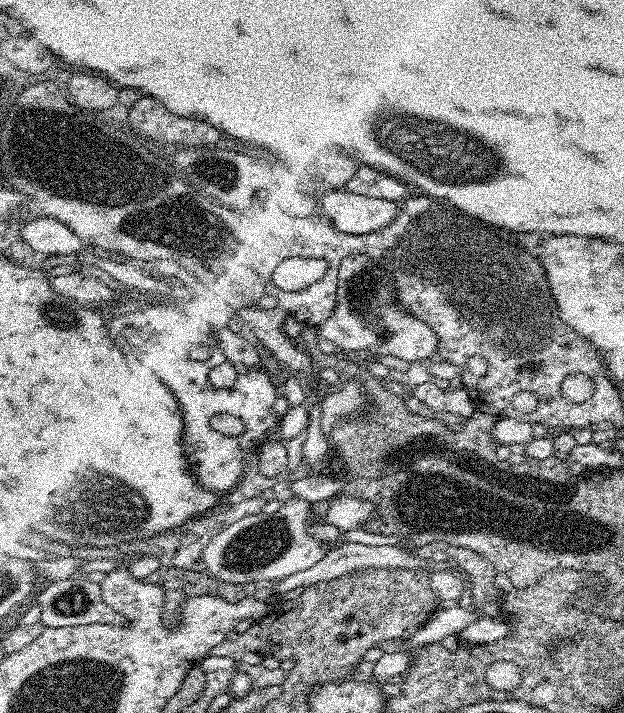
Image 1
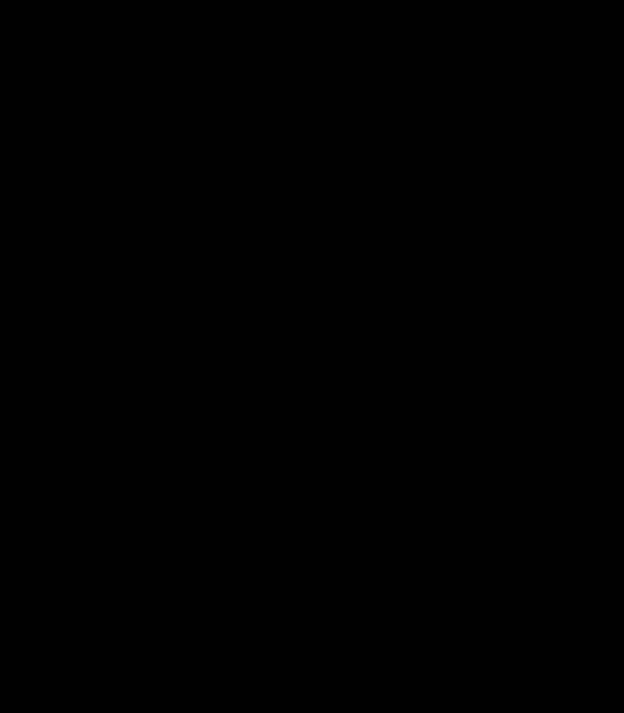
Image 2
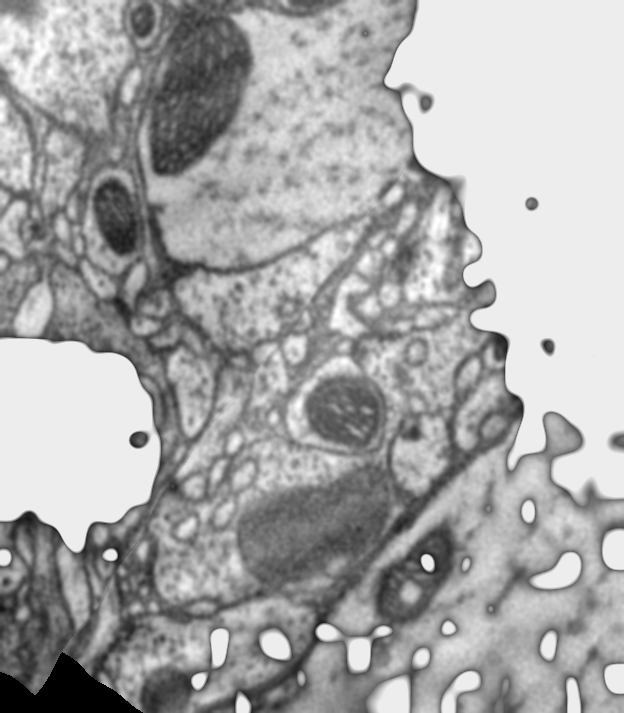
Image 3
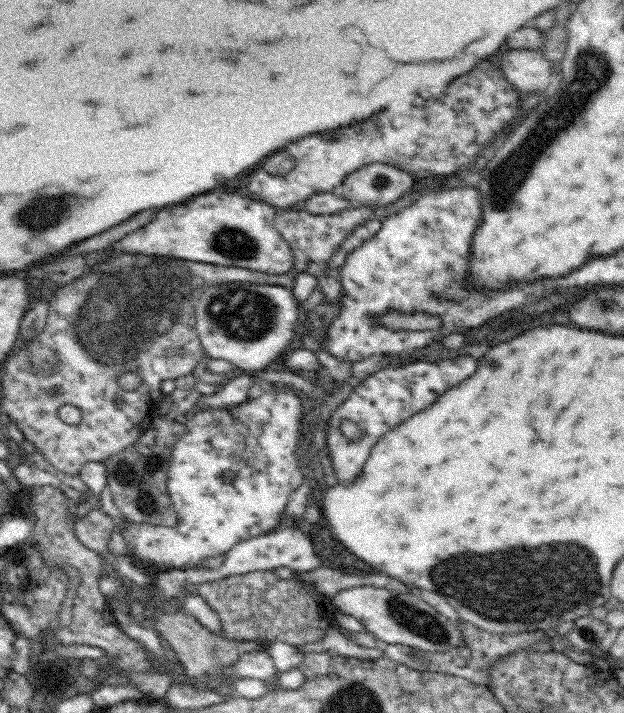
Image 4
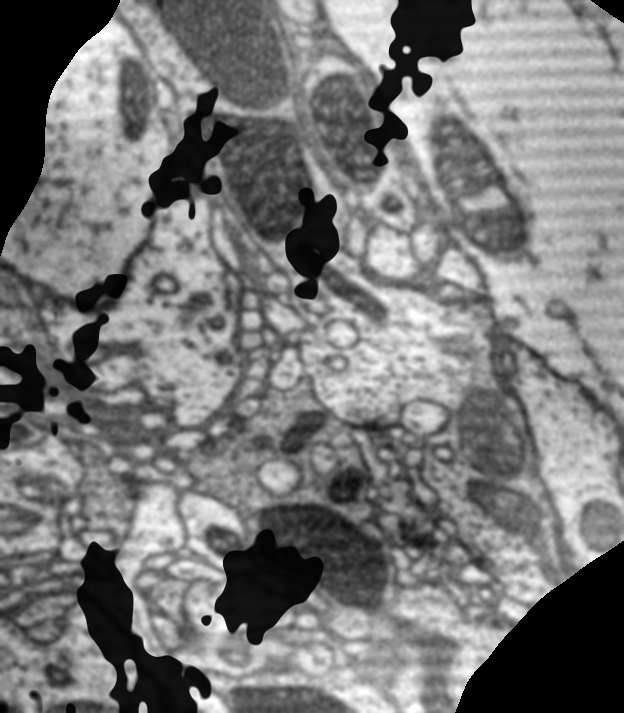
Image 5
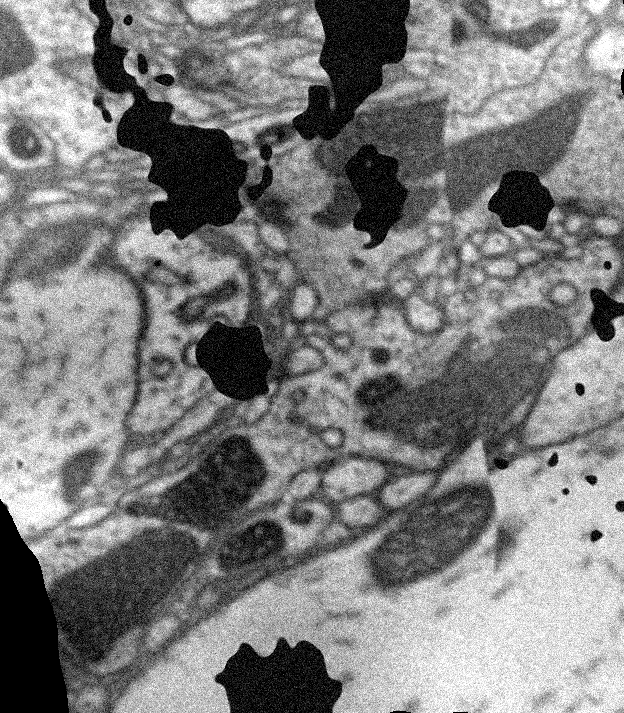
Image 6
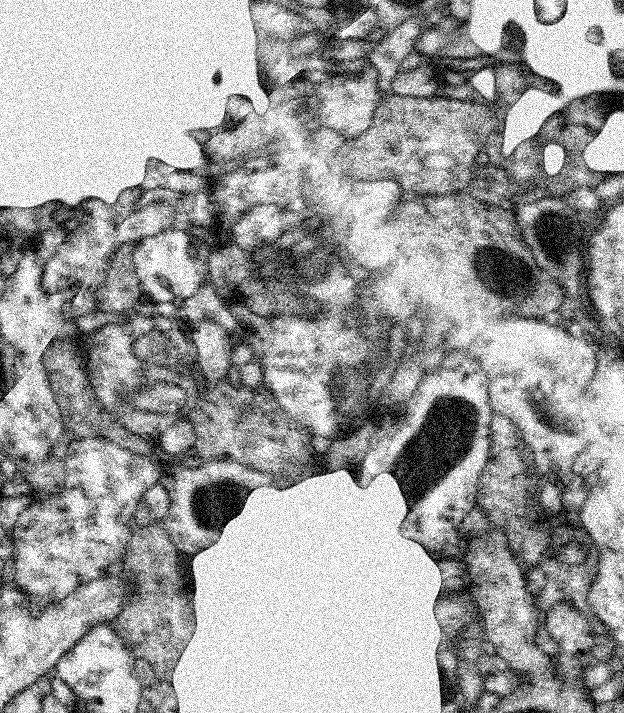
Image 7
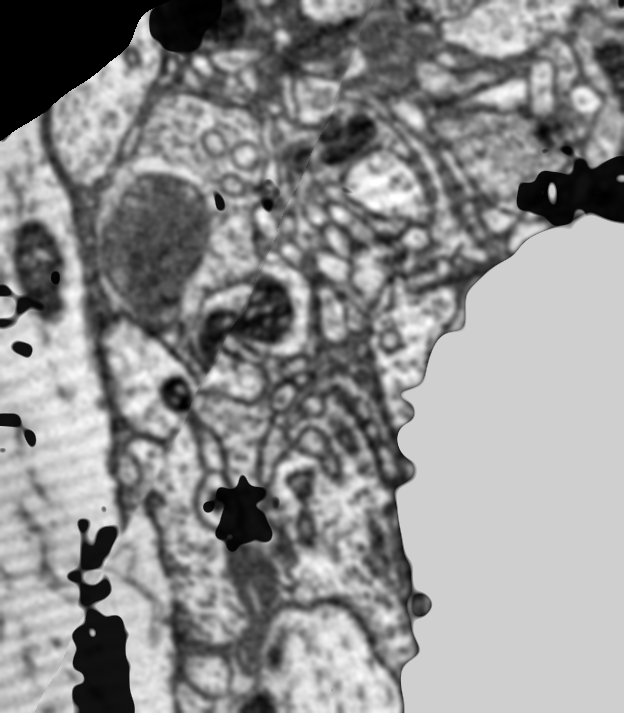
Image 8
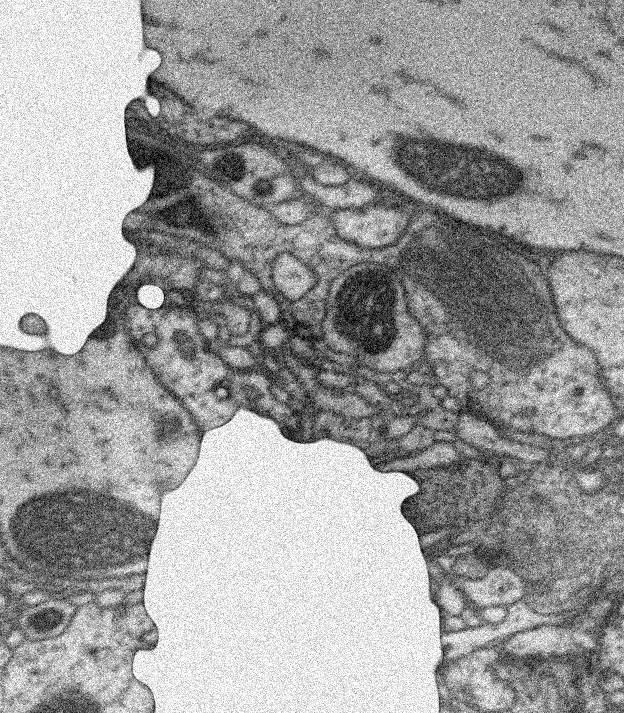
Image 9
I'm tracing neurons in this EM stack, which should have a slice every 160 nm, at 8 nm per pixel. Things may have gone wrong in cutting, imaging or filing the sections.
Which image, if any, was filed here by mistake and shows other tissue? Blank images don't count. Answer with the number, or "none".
7

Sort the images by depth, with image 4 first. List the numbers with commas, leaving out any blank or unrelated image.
4, 8, 3, 9, 1, 6, 5

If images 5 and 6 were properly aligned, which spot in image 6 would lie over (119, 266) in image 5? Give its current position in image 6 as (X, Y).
(107, 358)

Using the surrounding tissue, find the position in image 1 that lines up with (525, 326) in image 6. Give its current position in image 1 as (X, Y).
(535, 363)

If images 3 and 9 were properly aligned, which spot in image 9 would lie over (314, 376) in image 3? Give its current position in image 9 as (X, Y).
(351, 353)

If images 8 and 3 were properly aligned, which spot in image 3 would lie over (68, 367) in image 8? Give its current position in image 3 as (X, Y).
(446, 532)

